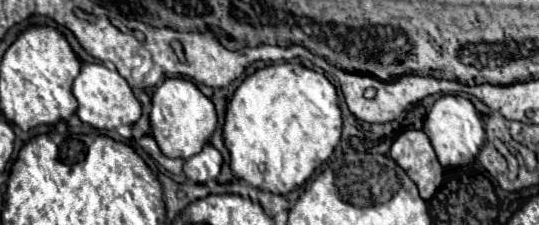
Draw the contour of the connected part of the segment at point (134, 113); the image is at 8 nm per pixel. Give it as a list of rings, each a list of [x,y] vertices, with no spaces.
[[[96,62],[82,64],[80,74],[72,82],[72,92],[74,98],[78,100],[78,110],[76,110],[78,118],[98,130],[116,130],[120,126],[132,126],[142,114],[140,102],[132,94],[128,82],[116,70],[110,70],[104,64],[96,64]]]

